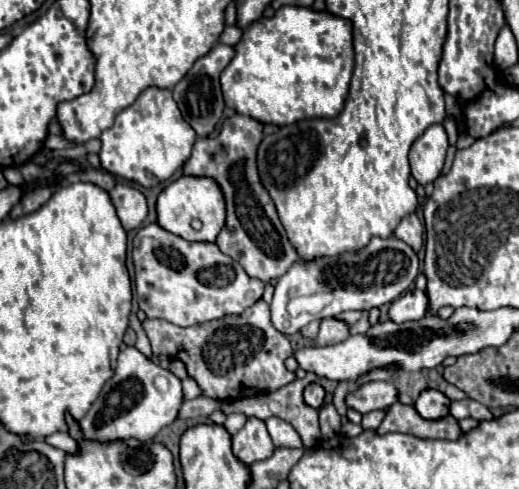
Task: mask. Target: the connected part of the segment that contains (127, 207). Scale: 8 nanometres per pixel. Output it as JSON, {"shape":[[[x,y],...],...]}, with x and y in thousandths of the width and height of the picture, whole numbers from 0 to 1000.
{"shape":[[[222,378],[210,391],[210,403],[241,472],[268,468],[276,448],[283,444],[283,411],[276,395],[249,378]]]}

